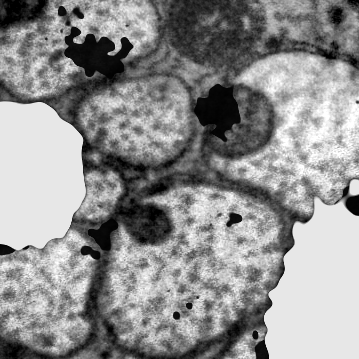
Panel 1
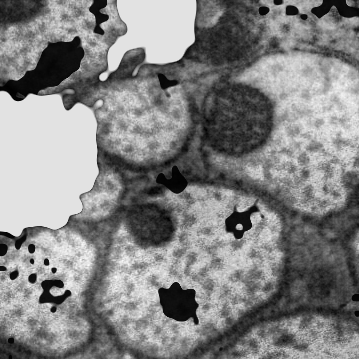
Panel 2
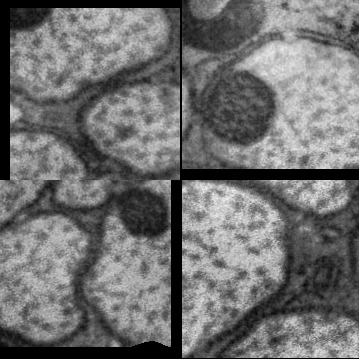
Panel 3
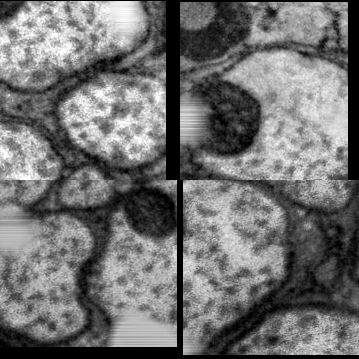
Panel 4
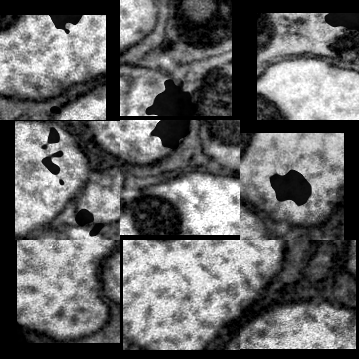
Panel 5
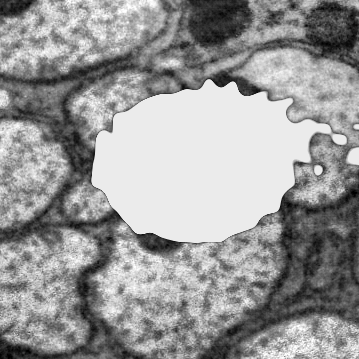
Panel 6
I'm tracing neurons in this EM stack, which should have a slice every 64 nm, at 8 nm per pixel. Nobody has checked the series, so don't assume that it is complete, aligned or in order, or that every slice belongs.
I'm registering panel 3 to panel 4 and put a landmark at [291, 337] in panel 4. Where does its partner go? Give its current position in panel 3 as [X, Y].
[290, 340]

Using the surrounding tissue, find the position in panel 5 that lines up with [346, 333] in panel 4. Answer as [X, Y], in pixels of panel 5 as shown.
[339, 328]

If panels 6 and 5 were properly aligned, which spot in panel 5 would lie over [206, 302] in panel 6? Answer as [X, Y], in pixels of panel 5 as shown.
[209, 292]

